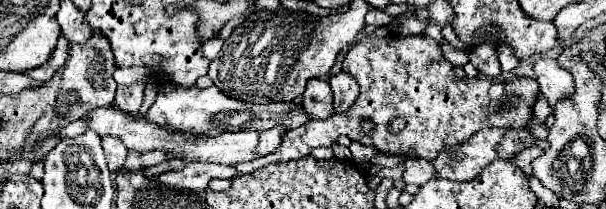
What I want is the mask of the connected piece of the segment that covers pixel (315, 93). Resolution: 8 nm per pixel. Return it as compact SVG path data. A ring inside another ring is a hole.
M312 78L302 94L302 106L312 118L330 118L334 114L334 96L328 80Z

